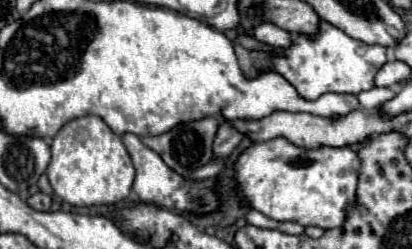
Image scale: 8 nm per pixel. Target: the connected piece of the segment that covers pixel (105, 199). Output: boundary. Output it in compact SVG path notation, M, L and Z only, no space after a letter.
M96 115L78 117L66 123L52 139L52 161L46 169L52 191L76 207L112 205L128 197L134 181L134 167L122 139Z

